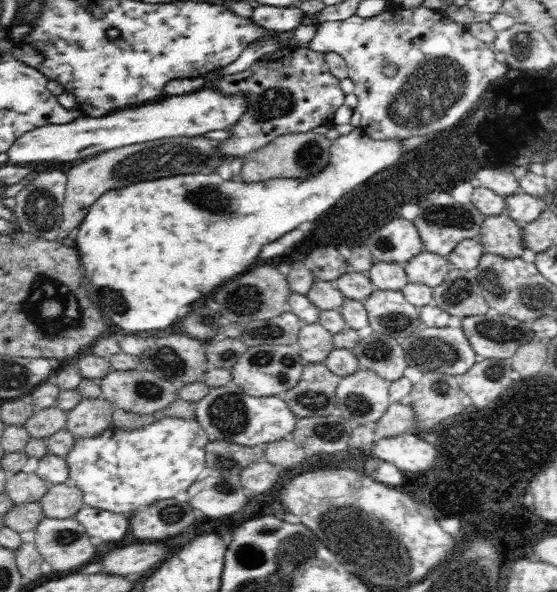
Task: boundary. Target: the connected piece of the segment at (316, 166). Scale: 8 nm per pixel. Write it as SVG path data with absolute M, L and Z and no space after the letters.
M313 131L277 136L271 143L245 156L240 180L246 183L264 182L273 178L310 179L330 164L333 142Z

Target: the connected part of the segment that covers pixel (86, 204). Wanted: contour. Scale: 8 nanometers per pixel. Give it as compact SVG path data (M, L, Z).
M174 137L160 139L142 144L123 146L96 154L84 160L82 164L72 167L67 172L67 187L63 206L63 226L76 231L84 220L88 208L112 188L122 188L136 182L166 178L172 174L208 174L216 172L217 168L226 164L227 154L221 152L220 141L200 137Z

